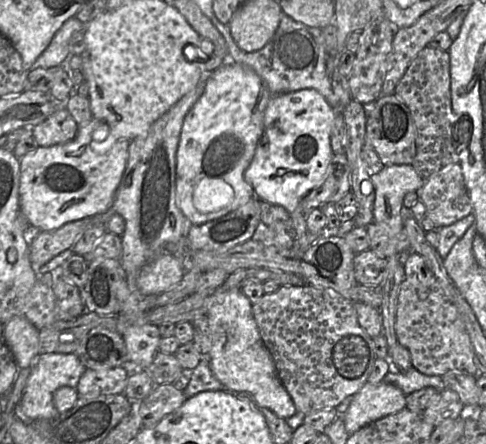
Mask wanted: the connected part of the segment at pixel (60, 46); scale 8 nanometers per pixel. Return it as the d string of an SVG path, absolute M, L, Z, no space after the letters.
M76 16L66 20L53 36L48 47L35 60L32 69L51 68L62 65L66 57L70 56L69 42L71 36L85 26Z

